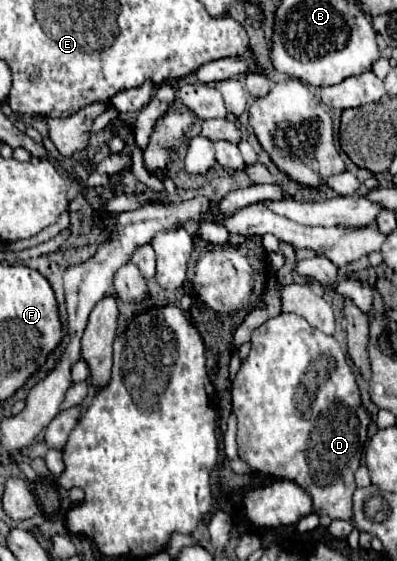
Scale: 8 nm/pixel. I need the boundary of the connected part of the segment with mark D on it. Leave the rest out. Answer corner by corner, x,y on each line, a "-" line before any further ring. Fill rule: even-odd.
279,314
269,318
251,336
251,352
233,380
231,396
239,424
239,456
257,472
287,478
305,488
313,498
315,514
349,520
349,500
357,488
353,474
359,468
367,442
369,412
361,406
355,374
347,364
339,342
313,328
297,314

